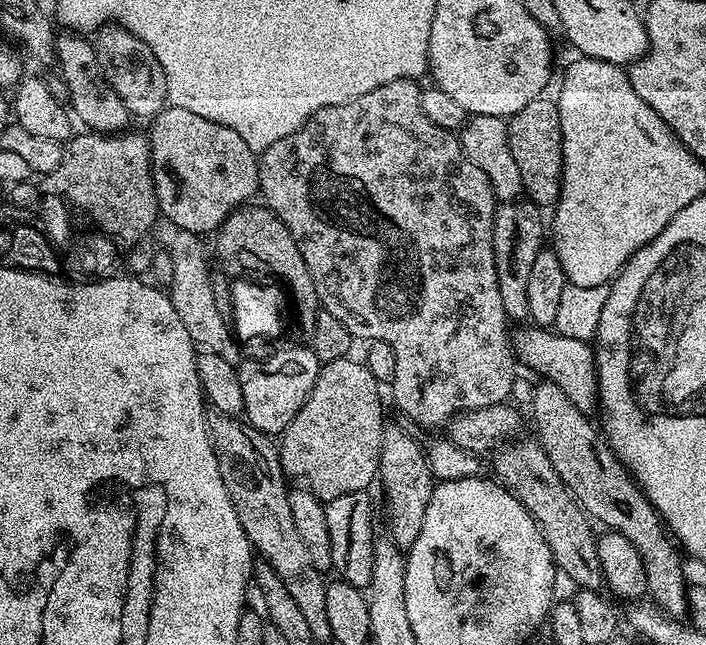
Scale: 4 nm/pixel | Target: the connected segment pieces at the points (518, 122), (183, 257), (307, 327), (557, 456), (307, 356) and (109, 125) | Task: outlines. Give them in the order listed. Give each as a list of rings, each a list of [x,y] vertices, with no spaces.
[[[541,98],[530,102],[530,106],[522,106],[522,110],[507,121],[510,151],[514,153],[514,162],[518,162],[518,170],[522,170],[524,196],[537,206],[555,205],[564,181],[560,105],[555,99],[548,99]]]
[[[194,232],[175,233],[176,237],[166,244],[170,259],[174,262],[174,278],[170,285],[170,295],[174,310],[178,310],[178,318],[182,318],[182,326],[186,326],[186,334],[190,334],[197,349],[218,354],[226,362],[234,365],[241,363],[241,341],[237,340],[230,325],[222,322],[214,303],[212,289],[213,273],[208,272],[208,256],[204,253],[204,244]]]
[[[267,206],[252,207],[237,208],[215,233],[216,256],[225,268],[221,269],[232,278],[275,282],[290,297],[291,307],[292,304],[296,307],[301,330],[304,334],[311,334],[321,307],[314,278],[310,278],[310,270],[302,258],[302,250],[298,250],[296,239],[288,227]]]
[[[549,380],[535,385],[530,412],[536,415],[535,439],[544,448],[546,458],[550,458],[550,466],[558,470],[558,478],[562,478],[562,482],[597,525],[605,524],[603,527],[607,531],[622,534],[634,542],[634,550],[638,550],[646,570],[647,595],[652,603],[667,615],[683,617],[688,611],[690,584],[684,581],[681,553],[673,537],[666,531],[666,525],[656,513],[656,508],[633,480],[632,473],[616,457],[597,425],[595,428],[588,421],[591,419]]]
[[[308,346],[281,347],[265,360],[244,360],[238,371],[242,382],[243,415],[247,423],[269,438],[283,434],[298,414],[298,410],[302,410],[310,390],[314,390],[321,363]]]
[[[72,30],[61,31],[56,38],[54,60],[55,63],[60,63],[58,75],[64,79],[68,87],[71,111],[79,123],[80,120],[84,123],[85,129],[115,134],[129,127],[130,114],[126,110],[126,105],[123,104],[122,98],[118,98],[114,86],[106,82],[106,74],[102,74],[102,66],[98,66],[96,45],[87,35],[77,34]]]

